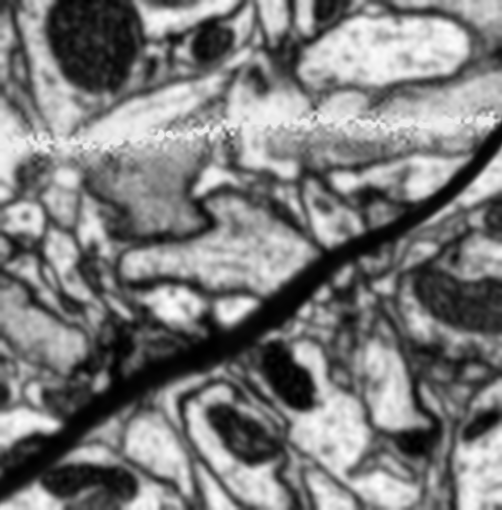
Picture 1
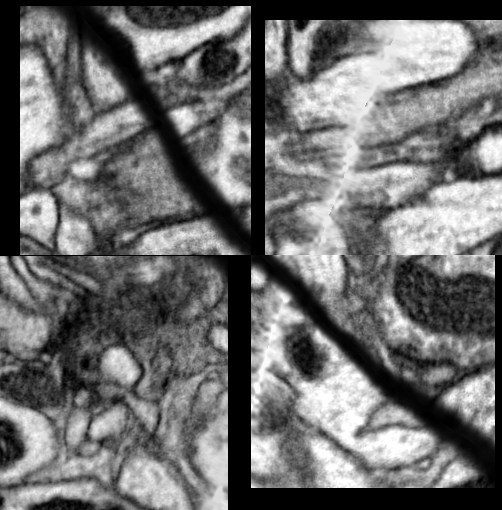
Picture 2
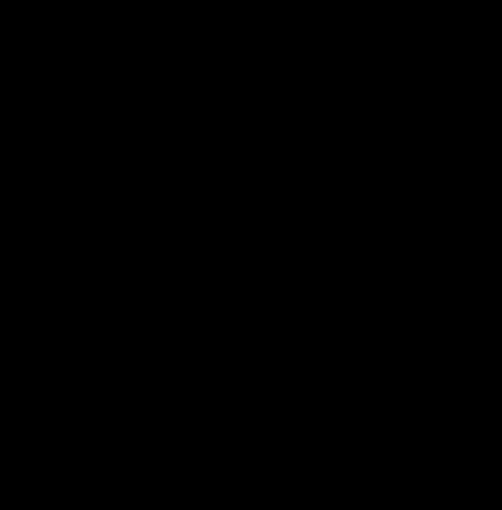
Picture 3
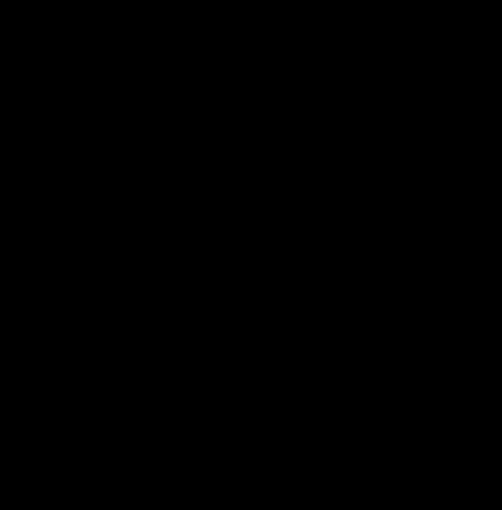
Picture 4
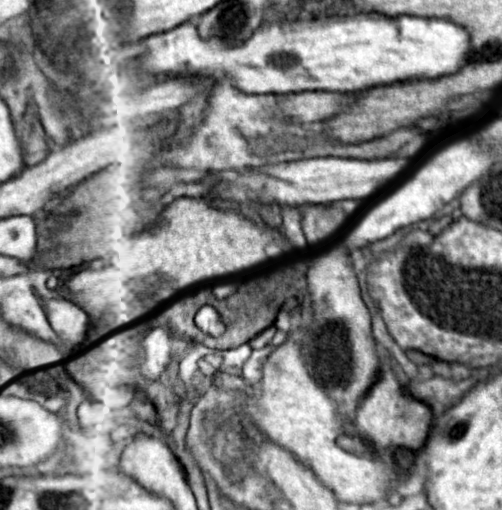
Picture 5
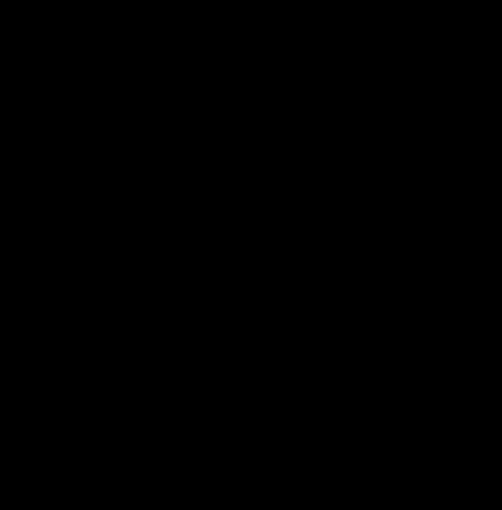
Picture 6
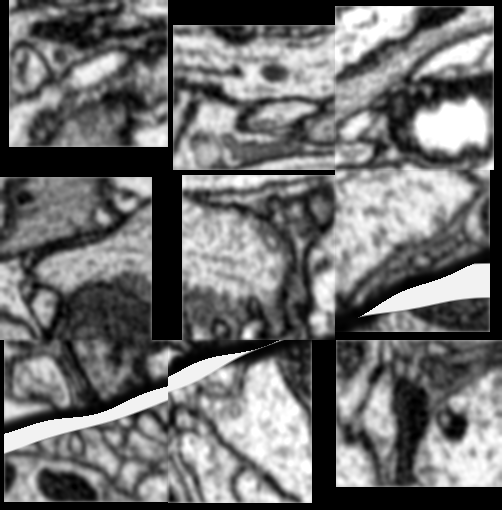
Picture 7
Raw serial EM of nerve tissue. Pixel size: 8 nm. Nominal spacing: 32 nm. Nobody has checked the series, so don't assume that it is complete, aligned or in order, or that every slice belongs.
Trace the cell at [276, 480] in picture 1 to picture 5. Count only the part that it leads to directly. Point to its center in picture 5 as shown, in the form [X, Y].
[227, 442]

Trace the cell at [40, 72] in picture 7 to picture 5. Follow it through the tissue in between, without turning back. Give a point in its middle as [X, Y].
[34, 139]

